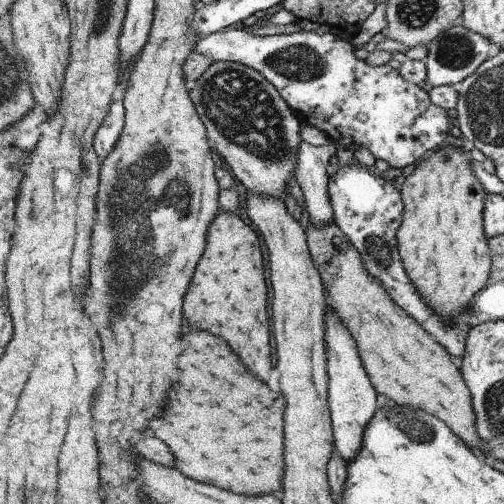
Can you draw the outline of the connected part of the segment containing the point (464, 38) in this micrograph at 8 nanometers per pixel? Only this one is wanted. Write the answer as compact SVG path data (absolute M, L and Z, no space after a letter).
M454 25L440 36L433 38L427 46L424 64L427 68L427 80L433 87L455 85L467 76L476 72L476 68L495 51L494 45L487 36L474 32L464 25Z

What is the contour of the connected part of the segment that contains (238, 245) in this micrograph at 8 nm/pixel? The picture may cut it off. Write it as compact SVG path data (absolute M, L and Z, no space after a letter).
M218 212L184 298L184 316L190 326L222 336L240 354L246 368L266 382L272 370L272 348L266 309L268 288L262 270L264 260L256 232L238 214Z

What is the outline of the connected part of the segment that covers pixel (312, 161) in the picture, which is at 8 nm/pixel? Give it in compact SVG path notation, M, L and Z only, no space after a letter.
M301 141L298 150L294 177L304 195L308 225L322 229L333 224L333 206L328 190L329 176L326 168L330 158L336 155L337 146L331 142L329 145L315 147Z

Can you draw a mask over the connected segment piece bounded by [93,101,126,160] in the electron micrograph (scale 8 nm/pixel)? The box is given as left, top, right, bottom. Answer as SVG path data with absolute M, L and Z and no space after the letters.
M112 101L109 113L93 140L94 150L96 150L100 160L104 160L114 150L114 146L120 138L125 117L123 101Z

